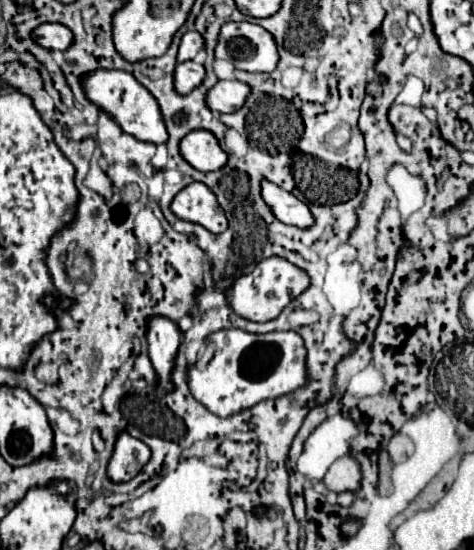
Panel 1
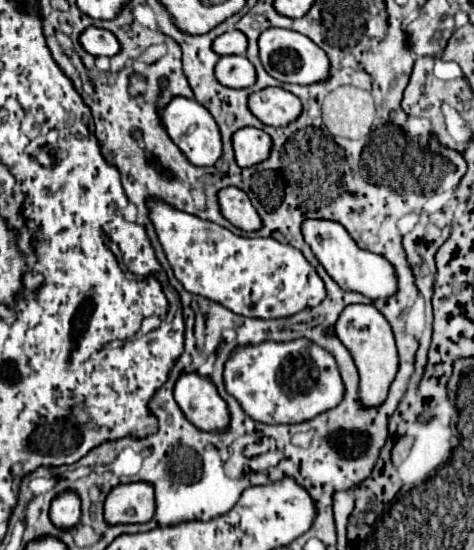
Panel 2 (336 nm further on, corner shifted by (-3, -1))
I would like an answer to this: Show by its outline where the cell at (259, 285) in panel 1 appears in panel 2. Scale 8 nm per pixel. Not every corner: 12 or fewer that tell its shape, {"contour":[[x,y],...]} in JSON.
{"contour":[[148,199],[176,279],[244,317],[326,289],[292,245]]}

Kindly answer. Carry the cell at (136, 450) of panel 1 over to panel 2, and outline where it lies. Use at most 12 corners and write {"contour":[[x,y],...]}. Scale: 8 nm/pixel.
{"contour":[[148,483],[118,485],[104,501],[108,525],[154,517]]}

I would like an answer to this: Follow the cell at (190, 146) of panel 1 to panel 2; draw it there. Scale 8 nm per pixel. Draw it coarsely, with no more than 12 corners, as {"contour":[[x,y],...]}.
{"contour":[[256,127],[236,131],[236,163],[252,167],[270,157],[270,135]]}

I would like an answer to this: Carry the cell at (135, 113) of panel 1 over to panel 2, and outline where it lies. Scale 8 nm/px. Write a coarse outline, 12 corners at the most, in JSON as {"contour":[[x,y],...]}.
{"contour":[[174,97],[160,111],[190,163],[222,157],[220,129],[196,99]]}

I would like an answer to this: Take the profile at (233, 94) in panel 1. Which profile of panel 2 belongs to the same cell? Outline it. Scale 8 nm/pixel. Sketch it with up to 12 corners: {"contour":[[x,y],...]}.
{"contour":[[282,87],[252,93],[250,111],[264,125],[286,127],[302,115]]}

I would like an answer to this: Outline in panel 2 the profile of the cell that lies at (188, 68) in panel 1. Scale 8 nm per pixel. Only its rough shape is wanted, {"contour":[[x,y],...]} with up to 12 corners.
{"contour":[[226,55],[216,79],[226,87],[252,87],[256,69],[244,55]]}

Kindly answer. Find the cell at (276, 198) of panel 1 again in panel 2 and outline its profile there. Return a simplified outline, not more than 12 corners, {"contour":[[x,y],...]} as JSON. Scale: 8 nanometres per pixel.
{"contour":[[306,219],[302,233],[344,291],[396,293],[394,265],[360,249],[336,221]]}

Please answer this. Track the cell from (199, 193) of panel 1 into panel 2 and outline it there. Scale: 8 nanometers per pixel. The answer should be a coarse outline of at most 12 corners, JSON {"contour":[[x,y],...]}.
{"contour":[[238,187],[218,193],[222,215],[242,231],[258,231],[256,207]]}

